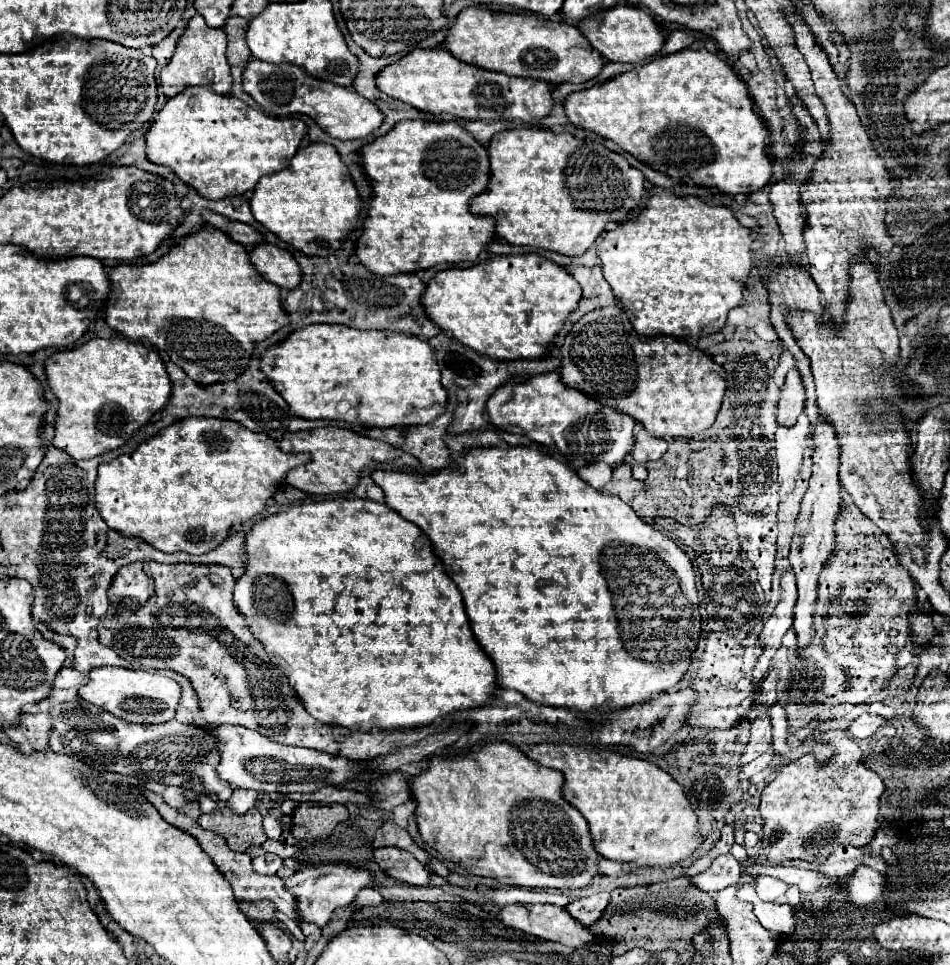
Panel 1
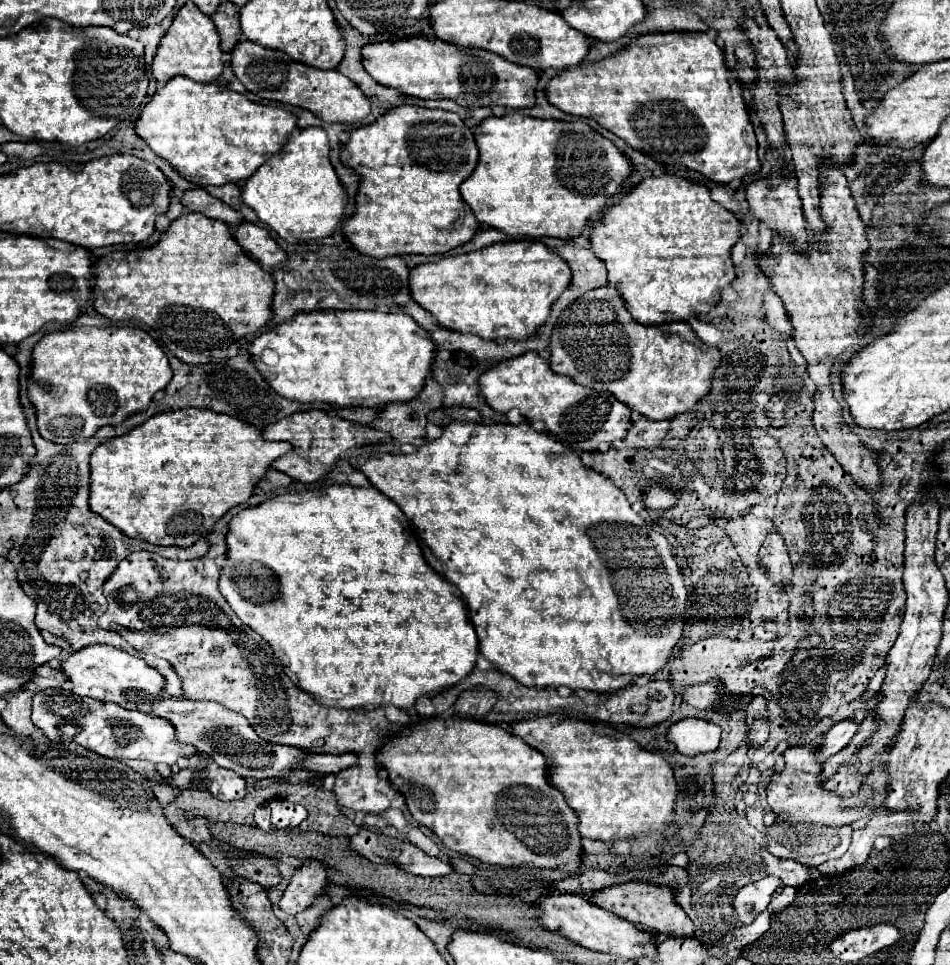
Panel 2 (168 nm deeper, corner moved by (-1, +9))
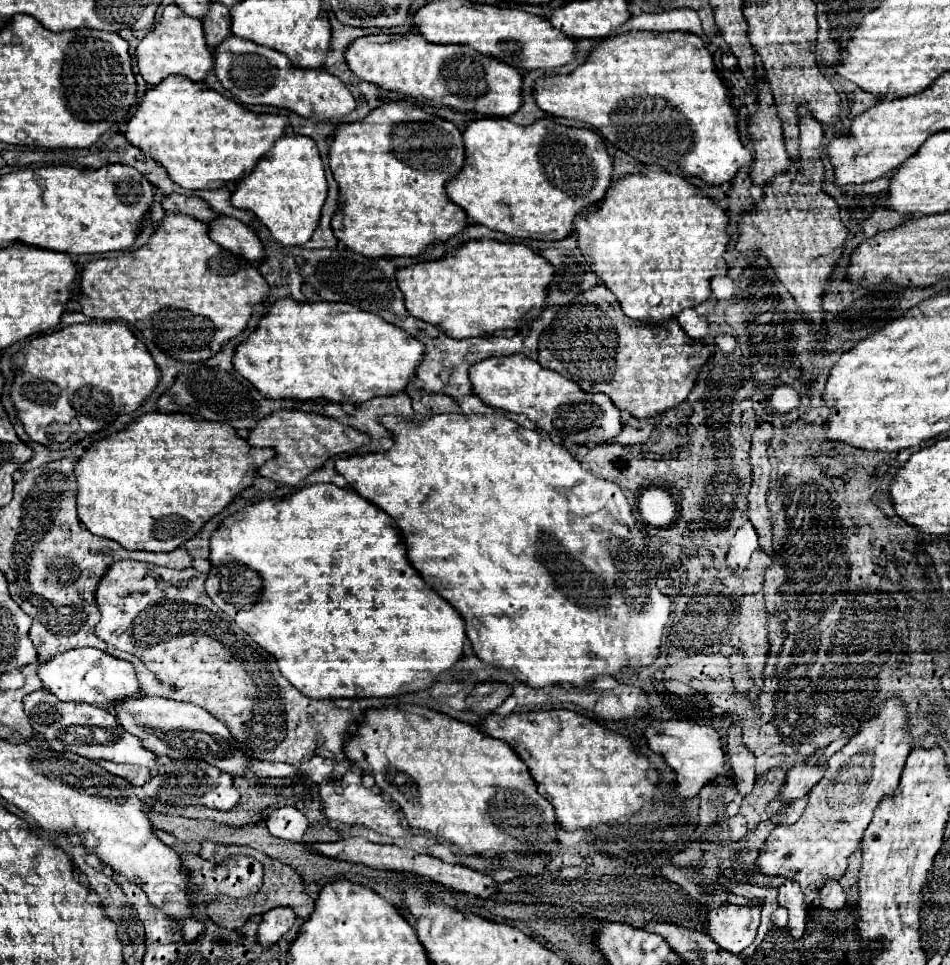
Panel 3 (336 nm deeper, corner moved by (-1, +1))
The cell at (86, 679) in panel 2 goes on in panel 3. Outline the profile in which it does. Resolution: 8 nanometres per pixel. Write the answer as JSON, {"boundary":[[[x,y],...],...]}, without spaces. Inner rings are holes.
{"boundary":[[[82,647],[54,655],[50,661],[38,667],[38,677],[44,687],[60,701],[90,703],[102,709],[114,709],[114,703],[118,699],[132,697],[140,691],[132,663],[106,655],[104,651],[98,651],[94,647]]]}

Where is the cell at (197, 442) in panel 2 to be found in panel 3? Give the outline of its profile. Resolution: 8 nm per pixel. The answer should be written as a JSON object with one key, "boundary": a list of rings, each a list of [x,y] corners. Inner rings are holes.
{"boundary":[[[152,411],[152,413],[146,413],[146,415],[140,415],[138,419],[134,419],[130,425],[126,425],[122,431],[114,433],[114,435],[108,435],[100,441],[94,441],[86,451],[84,455],[76,461],[74,465],[74,475],[76,475],[76,481],[78,481],[78,519],[82,521],[82,525],[98,535],[98,537],[104,537],[104,539],[112,539],[116,543],[120,543],[124,549],[130,549],[130,551],[172,551],[176,547],[180,547],[182,543],[186,543],[188,539],[192,539],[200,527],[214,515],[218,515],[242,489],[250,487],[252,481],[254,481],[254,475],[258,471],[260,465],[264,465],[266,461],[270,461],[276,453],[272,449],[258,449],[258,447],[252,447],[248,445],[244,439],[240,439],[236,435],[236,431],[230,427],[230,425],[220,425],[220,423],[212,423],[204,419],[196,419],[191,415],[180,415],[180,413],[162,413],[159,411]]]}

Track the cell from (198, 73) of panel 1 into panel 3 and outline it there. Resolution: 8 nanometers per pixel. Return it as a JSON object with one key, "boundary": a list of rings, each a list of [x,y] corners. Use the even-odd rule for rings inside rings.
{"boundary":[[[174,3],[162,11],[160,19],[140,41],[134,55],[136,55],[140,75],[148,85],[158,85],[168,75],[182,75],[182,77],[188,77],[190,81],[202,81],[214,65],[212,53],[204,45],[204,29],[200,25],[200,19],[188,17]]]}

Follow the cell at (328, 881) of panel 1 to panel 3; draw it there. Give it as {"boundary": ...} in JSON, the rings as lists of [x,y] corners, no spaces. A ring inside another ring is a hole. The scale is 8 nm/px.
{"boundary":[[[272,909],[272,913],[264,913],[262,923],[258,927],[258,943],[266,949],[272,947],[280,941],[284,933],[290,931],[294,921],[296,915],[292,909]]]}

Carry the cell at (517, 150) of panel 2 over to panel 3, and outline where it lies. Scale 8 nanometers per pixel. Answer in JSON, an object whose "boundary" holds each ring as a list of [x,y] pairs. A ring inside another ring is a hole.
{"boundary":[[[508,119],[470,121],[462,135],[464,167],[446,183],[448,197],[466,211],[472,223],[502,231],[510,237],[558,241],[572,233],[574,217],[598,203],[612,181],[612,157],[600,135],[590,129],[564,127],[552,119],[540,119],[532,125],[516,125]]]}

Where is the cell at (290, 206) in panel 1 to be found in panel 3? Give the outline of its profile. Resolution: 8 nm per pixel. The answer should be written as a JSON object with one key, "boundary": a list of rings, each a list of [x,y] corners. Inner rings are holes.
{"boundary":[[[286,133],[268,153],[262,155],[252,173],[238,183],[230,201],[236,209],[252,211],[282,245],[304,245],[318,227],[326,193],[328,183],[314,139],[298,133]]]}

